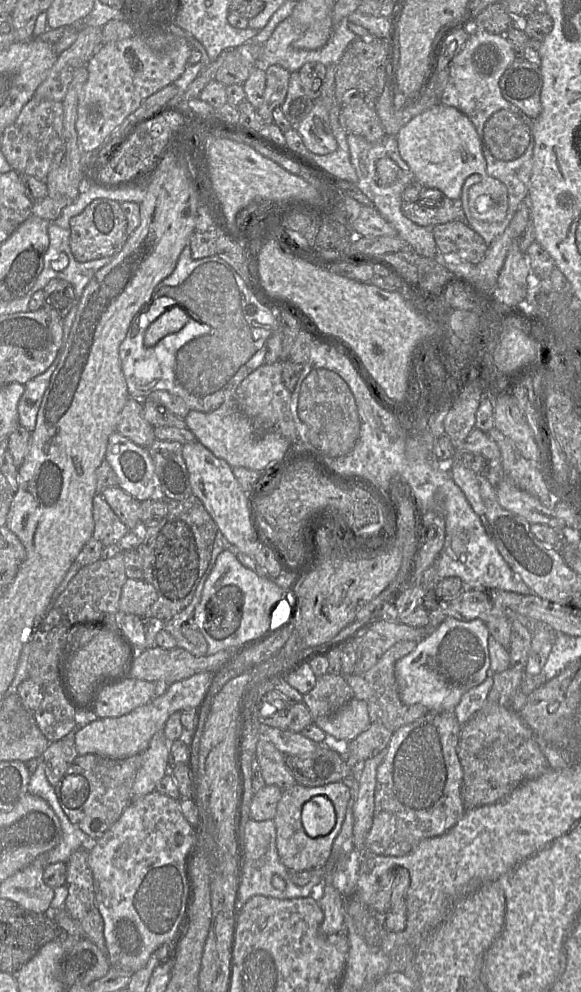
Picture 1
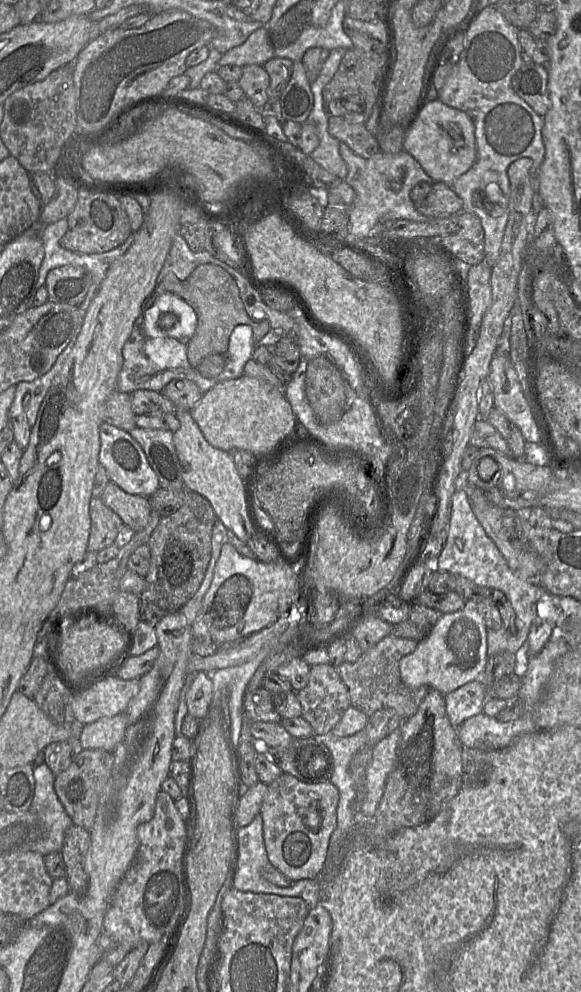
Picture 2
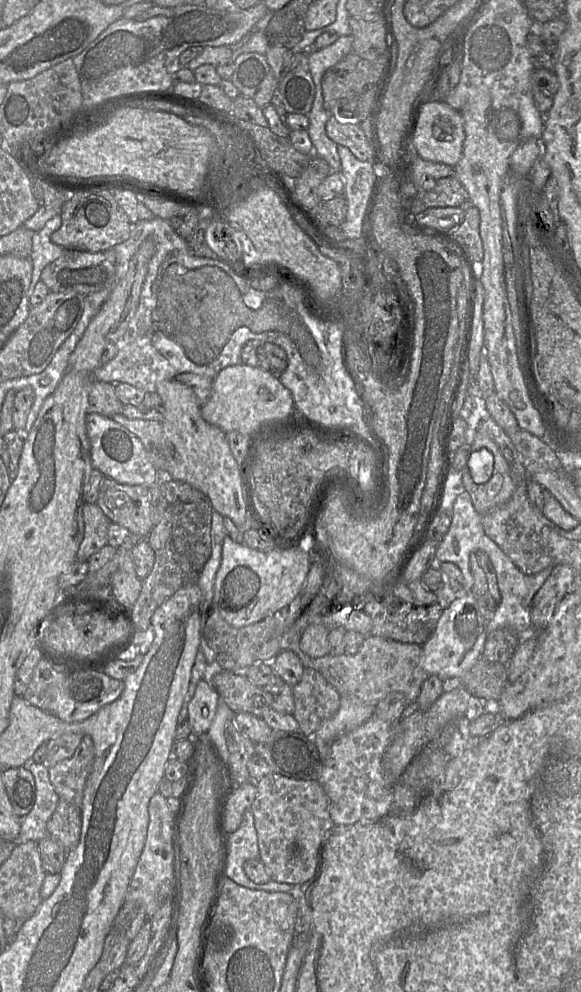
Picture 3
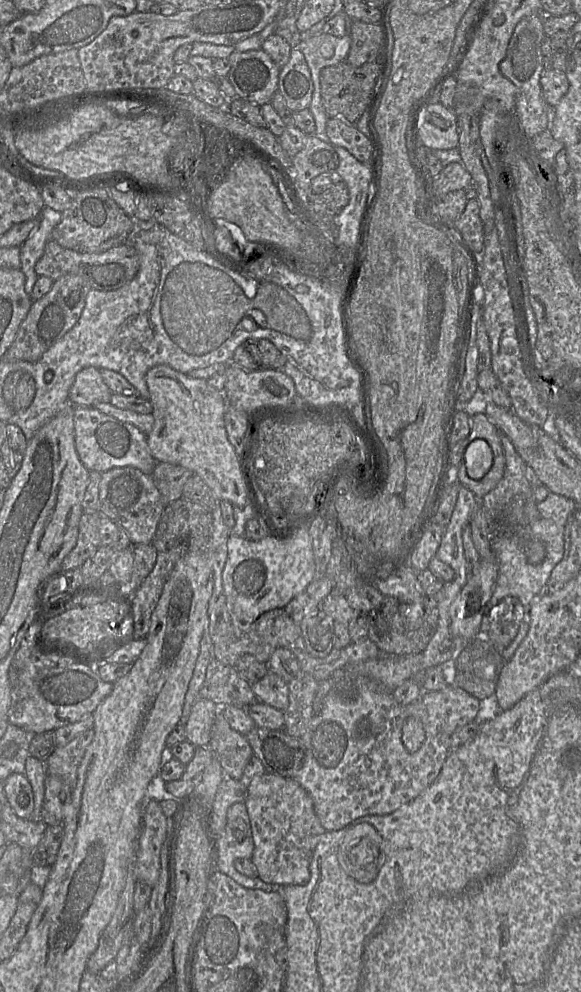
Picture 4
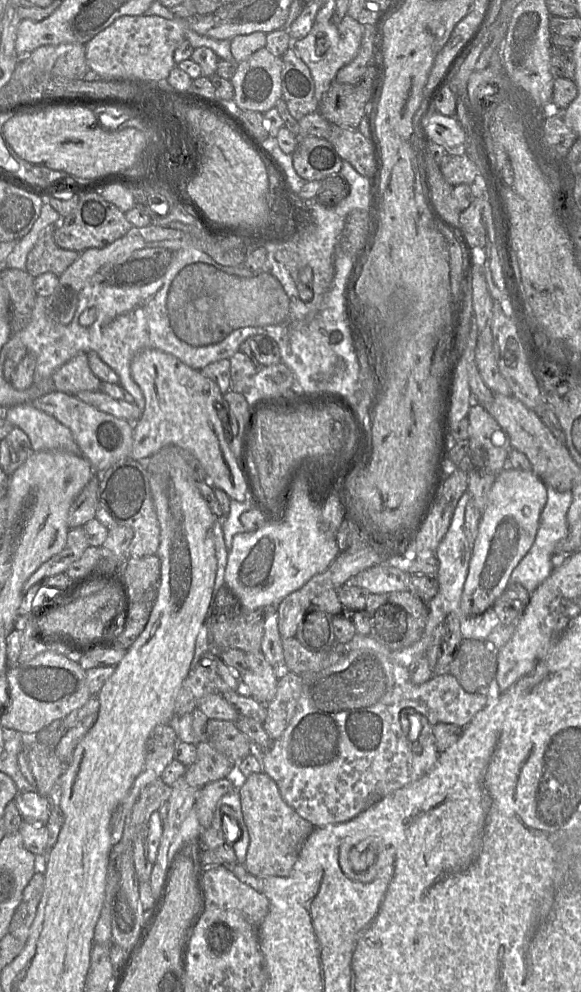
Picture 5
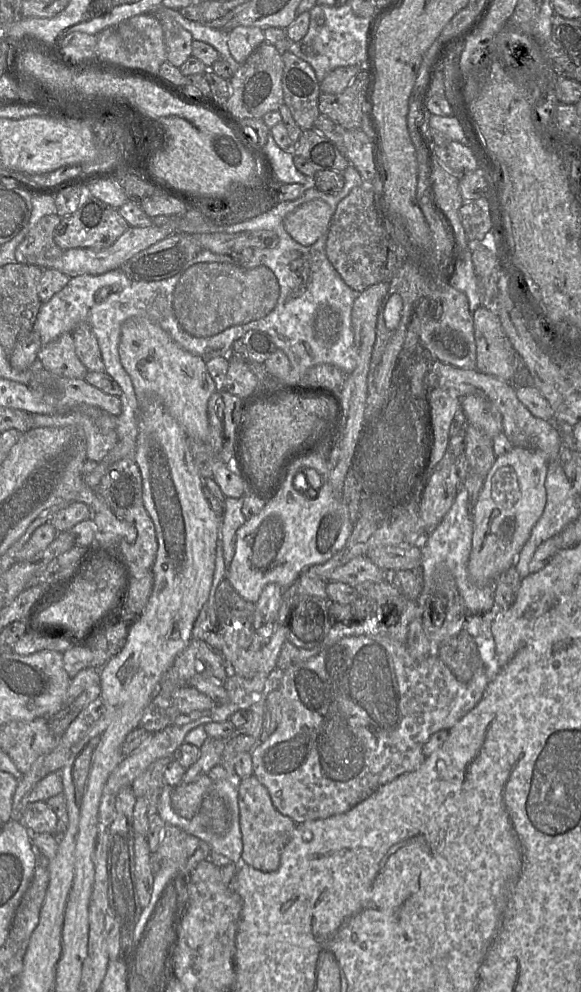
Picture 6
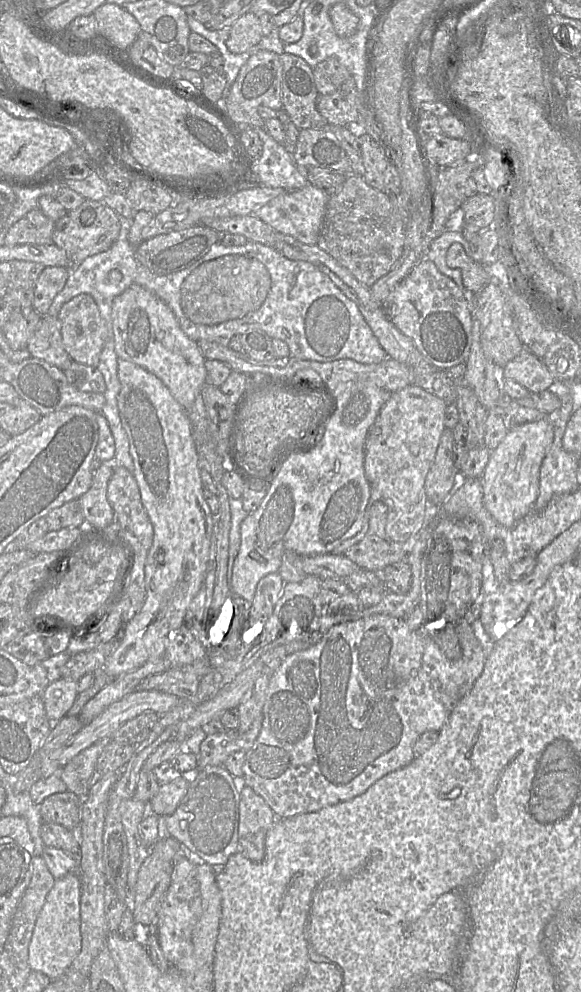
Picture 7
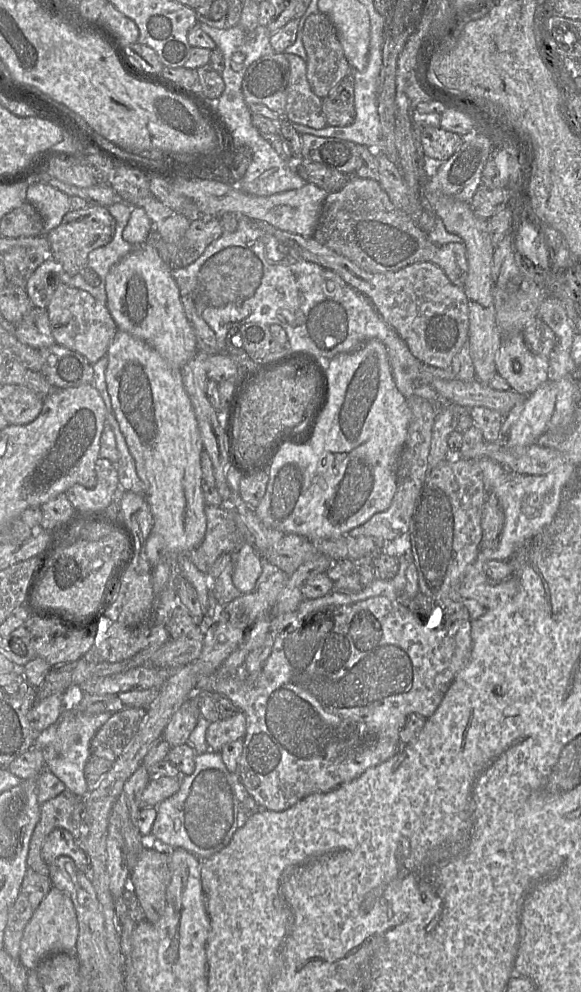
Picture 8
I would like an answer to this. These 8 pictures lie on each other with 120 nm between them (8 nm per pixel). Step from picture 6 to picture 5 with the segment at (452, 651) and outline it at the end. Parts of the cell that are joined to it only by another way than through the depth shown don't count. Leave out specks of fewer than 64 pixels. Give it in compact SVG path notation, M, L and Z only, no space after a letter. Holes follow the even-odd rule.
M463 639L449 666L462 688L468 693L486 692L497 671L497 651L486 640Z

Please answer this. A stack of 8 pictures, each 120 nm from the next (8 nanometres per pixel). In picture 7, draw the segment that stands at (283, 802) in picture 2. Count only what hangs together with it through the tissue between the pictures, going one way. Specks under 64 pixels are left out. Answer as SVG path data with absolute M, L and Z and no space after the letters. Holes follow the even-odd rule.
M245 785L240 793L238 839L240 850L253 862L265 857L267 832L280 819L251 787Z

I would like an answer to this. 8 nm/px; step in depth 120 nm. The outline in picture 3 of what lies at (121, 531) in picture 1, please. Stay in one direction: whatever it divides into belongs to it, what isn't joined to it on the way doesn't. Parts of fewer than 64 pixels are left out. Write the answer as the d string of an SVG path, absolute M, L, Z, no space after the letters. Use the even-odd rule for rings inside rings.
M85 503L83 517L85 533L76 554L76 561L78 562L87 562L93 554L108 544L108 528L111 524L97 503Z

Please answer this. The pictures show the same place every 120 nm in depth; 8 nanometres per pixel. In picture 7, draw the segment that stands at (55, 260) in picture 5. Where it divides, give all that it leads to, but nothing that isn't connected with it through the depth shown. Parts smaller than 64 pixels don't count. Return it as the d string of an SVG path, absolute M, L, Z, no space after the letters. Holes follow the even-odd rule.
M39 208L29 211L7 231L4 245L50 244L55 222Z

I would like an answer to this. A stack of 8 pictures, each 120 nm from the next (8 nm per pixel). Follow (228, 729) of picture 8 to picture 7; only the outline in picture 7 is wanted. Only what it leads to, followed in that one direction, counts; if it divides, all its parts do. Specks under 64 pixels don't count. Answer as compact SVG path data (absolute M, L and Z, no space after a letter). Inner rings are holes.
M262 714L257 716L245 733L231 730L226 733L207 735L199 751L199 767L224 765L232 753L239 750L247 752L259 735L262 718Z

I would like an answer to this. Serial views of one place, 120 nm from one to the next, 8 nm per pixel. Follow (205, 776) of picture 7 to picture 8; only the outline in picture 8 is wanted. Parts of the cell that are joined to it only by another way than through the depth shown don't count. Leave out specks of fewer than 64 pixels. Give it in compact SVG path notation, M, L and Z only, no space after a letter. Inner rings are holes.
M209 750L197 754L194 772L189 776L181 776L180 779L178 792L157 805L157 816L151 834L172 848L183 848L199 859L205 859L230 843L238 829L240 802L220 752Z

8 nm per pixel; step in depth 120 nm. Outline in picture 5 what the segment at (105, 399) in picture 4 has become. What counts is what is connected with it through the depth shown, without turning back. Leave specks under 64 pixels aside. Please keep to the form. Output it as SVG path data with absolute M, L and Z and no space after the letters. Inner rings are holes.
M80 353L54 371L54 388L68 395L100 390L101 380L89 367L86 353Z

